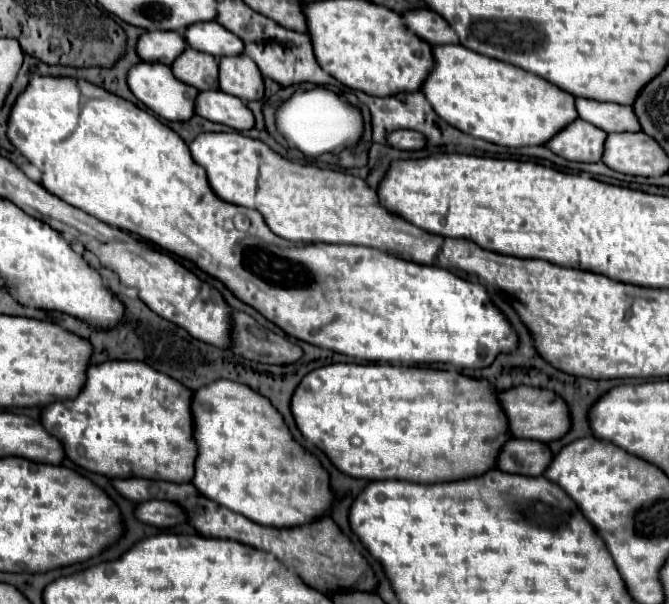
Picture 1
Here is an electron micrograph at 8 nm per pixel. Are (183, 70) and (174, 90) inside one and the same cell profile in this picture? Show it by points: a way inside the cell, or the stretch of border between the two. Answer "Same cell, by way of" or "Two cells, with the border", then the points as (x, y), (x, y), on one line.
Two cells, with the border (170, 66), (174, 77), (178, 81), (195, 87), (199, 92)

